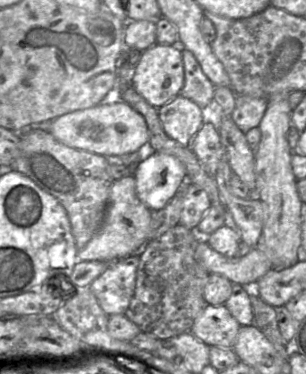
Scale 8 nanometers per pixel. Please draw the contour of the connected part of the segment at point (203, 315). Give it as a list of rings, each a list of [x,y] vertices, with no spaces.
[[[206,304],[195,318],[190,332],[209,347],[233,349],[240,327],[225,305]]]

